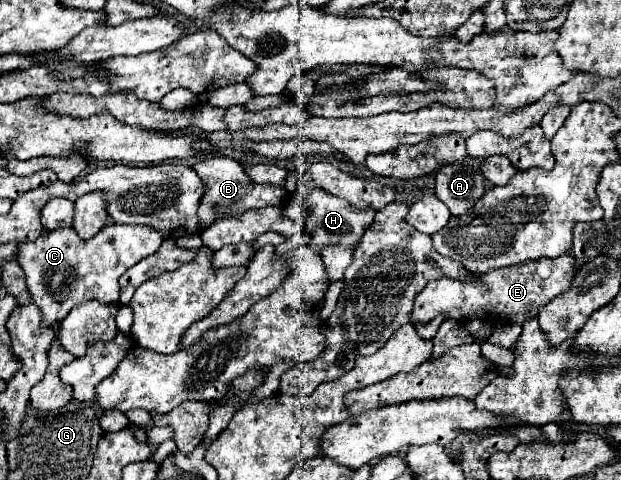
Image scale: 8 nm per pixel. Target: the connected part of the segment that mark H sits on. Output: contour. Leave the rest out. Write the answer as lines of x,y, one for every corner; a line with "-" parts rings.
311,188
309,194
307,194
307,200
305,200
305,206
307,206
307,220
305,220
305,226
311,234
311,246
319,252
321,246
325,246
327,242
337,242
337,244
343,244
343,246
349,246
353,248
353,244
363,236
363,232
369,228
369,224
373,222
373,216
375,212
373,210
367,210
367,212
359,212
355,206
351,206
349,202
337,198
337,196
331,196
331,194
325,194
323,190
317,190
317,188

